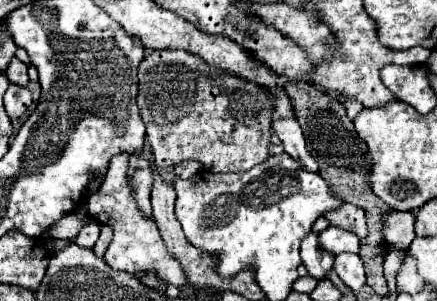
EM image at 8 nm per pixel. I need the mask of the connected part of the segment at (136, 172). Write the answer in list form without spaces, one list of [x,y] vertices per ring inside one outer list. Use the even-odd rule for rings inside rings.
[[[132,156],[130,158],[130,166],[128,166],[128,176],[130,176],[130,184],[134,190],[134,198],[142,210],[142,214],[150,216],[150,190],[152,190],[152,162],[144,160],[142,156]]]

